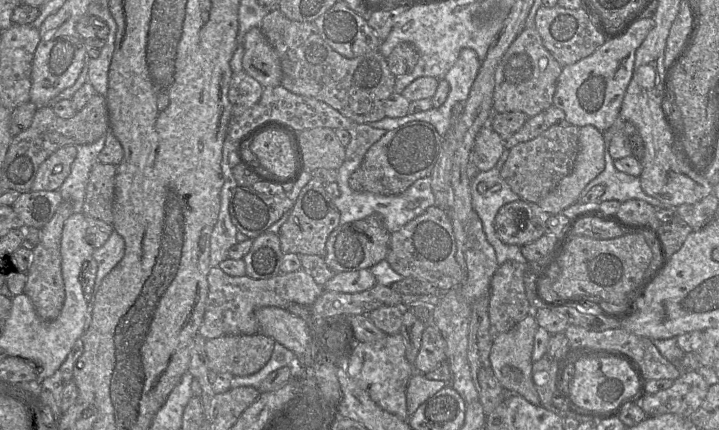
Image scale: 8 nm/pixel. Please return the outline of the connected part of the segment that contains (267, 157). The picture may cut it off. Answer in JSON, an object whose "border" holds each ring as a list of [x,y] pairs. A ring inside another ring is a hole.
{"border":[[[269,129],[251,143],[259,163],[277,176],[289,177],[294,172],[294,151],[289,137],[282,131]]]}

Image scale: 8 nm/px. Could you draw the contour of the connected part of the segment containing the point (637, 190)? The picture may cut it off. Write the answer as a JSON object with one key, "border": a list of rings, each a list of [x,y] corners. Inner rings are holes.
{"border":[[[610,128],[603,132],[603,137],[605,168],[597,177],[595,177],[585,186],[582,191],[582,195],[587,194],[587,192],[594,186],[603,185],[605,186],[605,192],[599,198],[600,202],[607,200],[625,202],[630,199],[639,199],[646,201],[655,208],[673,210],[677,208],[668,206],[658,199],[647,195],[641,188],[639,177],[618,171],[614,166],[614,160],[609,153],[609,145],[611,140]]]}

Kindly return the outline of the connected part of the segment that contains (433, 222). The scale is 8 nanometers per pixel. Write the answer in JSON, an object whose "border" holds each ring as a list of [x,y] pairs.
{"border":[[[431,206],[391,233],[386,260],[404,278],[427,281],[441,291],[448,291],[459,287],[465,279],[465,271],[458,264],[455,255],[456,241],[450,216],[443,208]]]}

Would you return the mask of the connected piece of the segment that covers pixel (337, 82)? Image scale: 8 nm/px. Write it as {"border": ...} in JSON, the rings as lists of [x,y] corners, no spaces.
{"border":[[[279,8],[270,9],[264,16],[261,30],[278,54],[282,68],[281,85],[288,91],[322,101],[354,123],[368,124],[386,117],[384,103],[394,92],[396,76],[389,70],[386,58],[380,51],[372,51],[353,59],[345,58],[325,42],[314,22],[290,20]]]}

